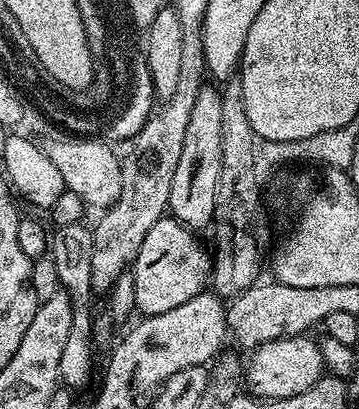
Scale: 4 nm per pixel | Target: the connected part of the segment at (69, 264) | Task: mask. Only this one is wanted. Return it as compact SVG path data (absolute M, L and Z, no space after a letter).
M75 223L69 227L56 227L50 235L50 257L54 261L54 269L58 271L61 288L72 302L70 337L66 337L66 345L62 348L60 383L76 393L79 393L92 379L92 353L94 353L92 341L94 292L91 287L91 262L94 248L92 230L91 226L84 223Z

